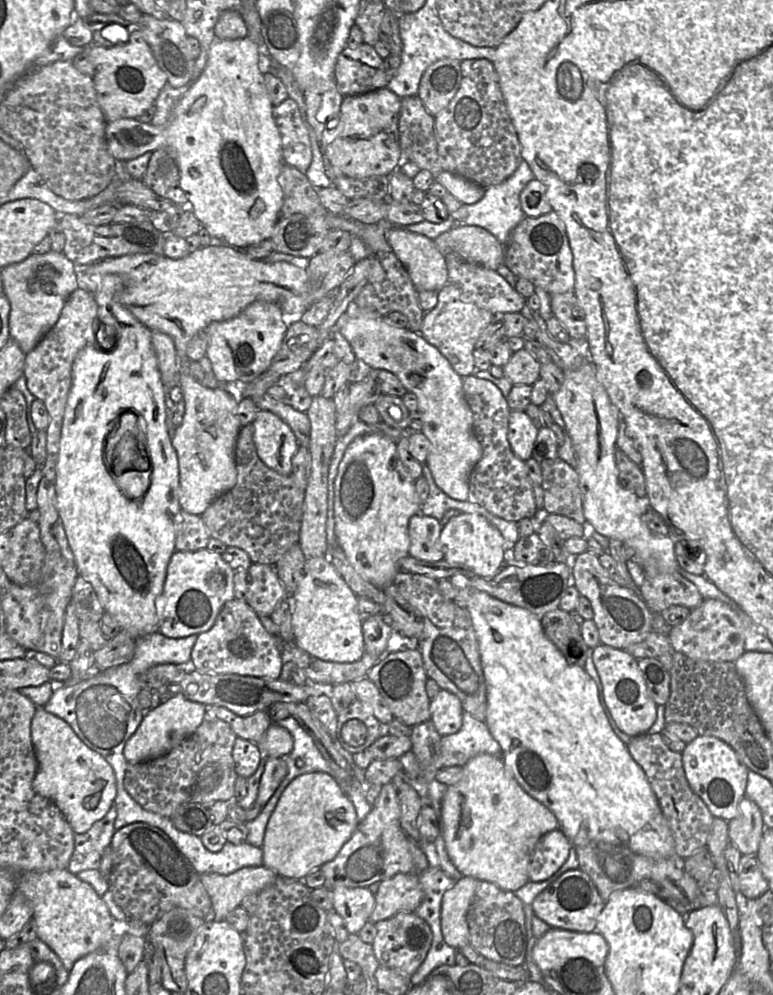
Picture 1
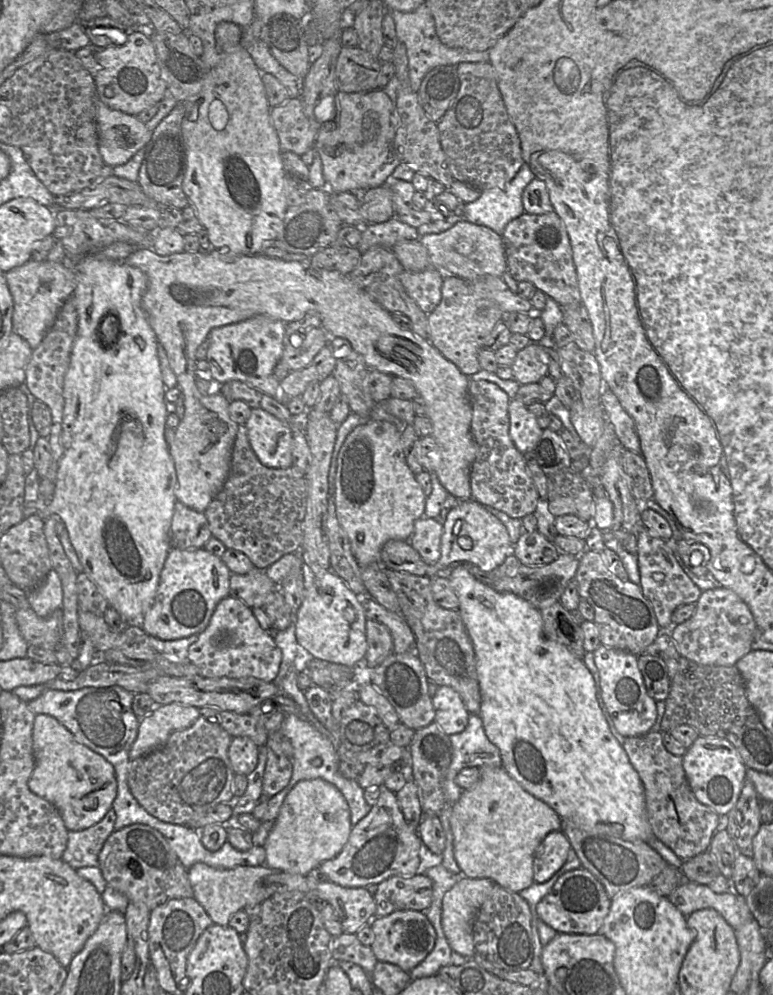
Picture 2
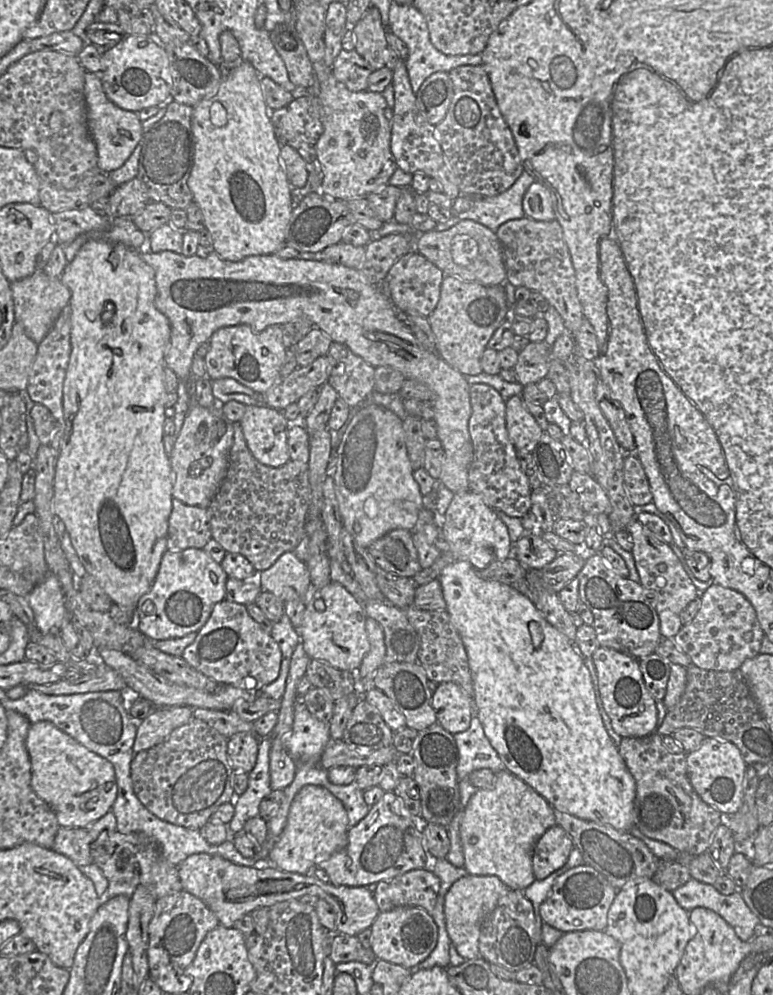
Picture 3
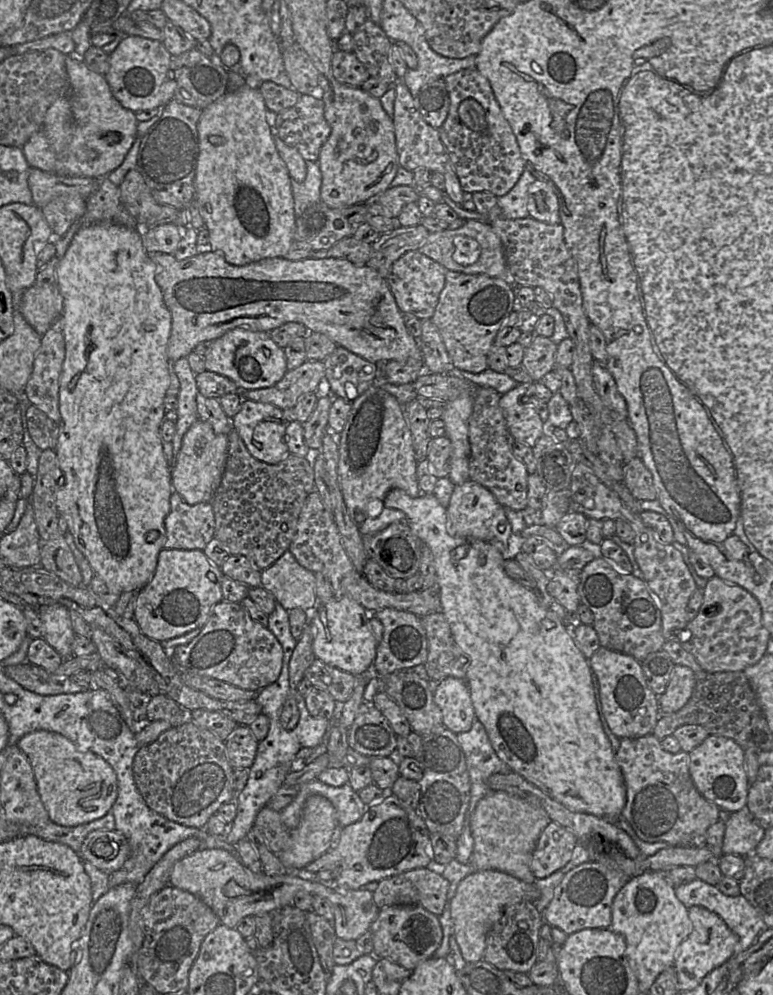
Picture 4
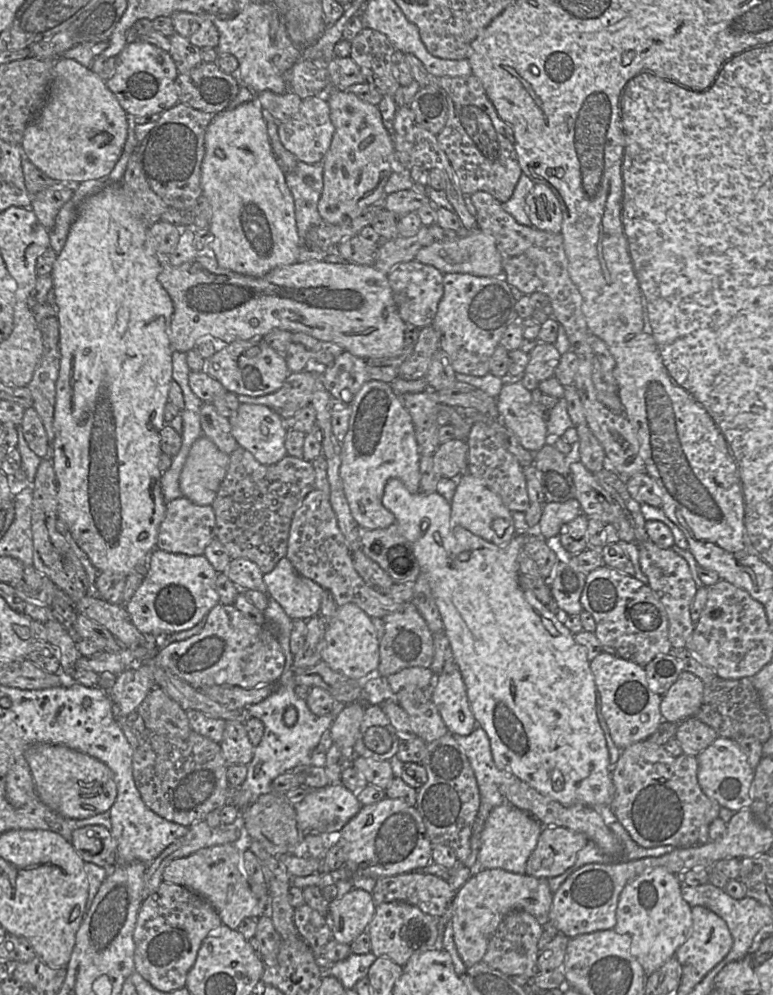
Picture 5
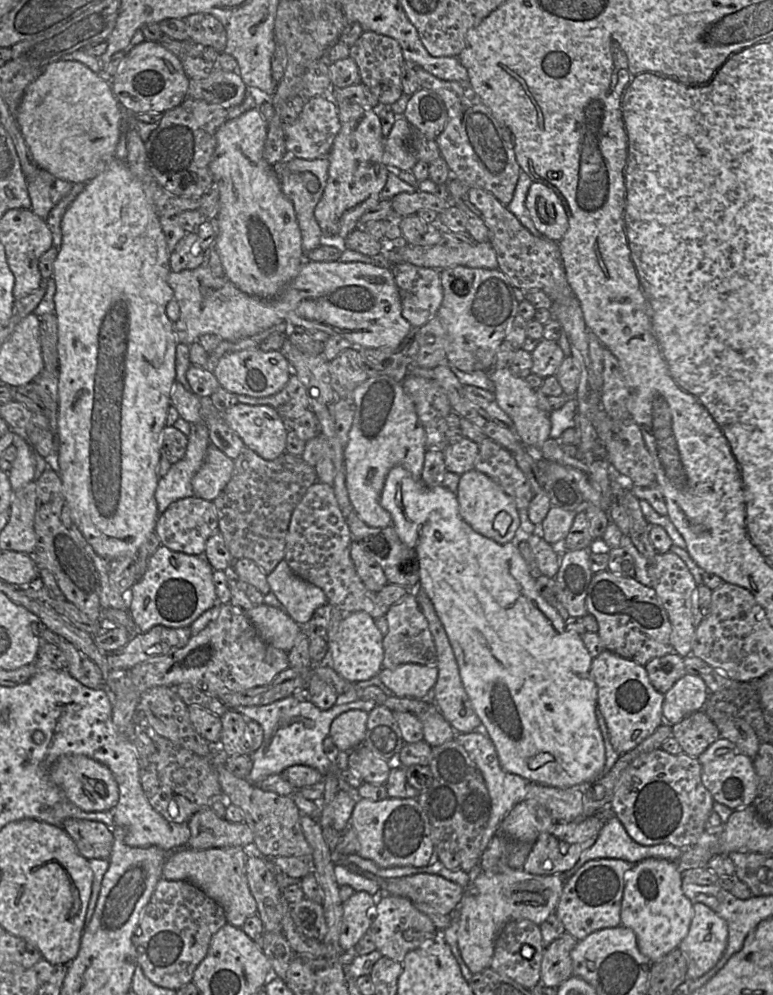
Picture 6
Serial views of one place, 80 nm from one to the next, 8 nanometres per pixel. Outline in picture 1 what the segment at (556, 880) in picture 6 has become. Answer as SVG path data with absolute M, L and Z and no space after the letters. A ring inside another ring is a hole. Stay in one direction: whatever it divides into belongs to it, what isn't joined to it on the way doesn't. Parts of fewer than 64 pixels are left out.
M462 877L442 896L442 936L446 944L457 951L469 945L467 913L478 886L478 880L472 877Z

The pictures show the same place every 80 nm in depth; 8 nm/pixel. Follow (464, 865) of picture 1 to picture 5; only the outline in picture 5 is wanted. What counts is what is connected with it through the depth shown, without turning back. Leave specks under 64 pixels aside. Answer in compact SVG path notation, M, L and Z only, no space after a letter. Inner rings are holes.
M509 802L493 808L481 833L477 864L481 869L499 868L516 874L526 874L527 860L537 845L543 827L529 813Z

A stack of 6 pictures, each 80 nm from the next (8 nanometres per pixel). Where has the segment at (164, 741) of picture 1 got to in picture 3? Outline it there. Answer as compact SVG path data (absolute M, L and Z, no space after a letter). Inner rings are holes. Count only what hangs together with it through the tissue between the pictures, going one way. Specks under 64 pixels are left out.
M155 707L137 726L134 754L162 743L174 729L187 724L192 717L190 707Z

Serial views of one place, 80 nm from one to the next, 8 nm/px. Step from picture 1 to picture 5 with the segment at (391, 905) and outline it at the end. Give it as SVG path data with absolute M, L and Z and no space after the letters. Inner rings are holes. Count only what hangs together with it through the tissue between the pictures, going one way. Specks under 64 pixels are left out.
M407 872L376 879L372 898L375 903L405 902L434 917L442 916L456 895L450 884L425 872Z

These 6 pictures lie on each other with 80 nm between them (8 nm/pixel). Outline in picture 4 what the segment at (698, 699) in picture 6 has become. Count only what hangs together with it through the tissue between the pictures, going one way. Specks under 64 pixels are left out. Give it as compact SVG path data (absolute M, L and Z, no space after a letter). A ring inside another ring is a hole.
M676 664L665 692L658 696L662 714L671 714L680 710L690 699L695 685L695 672L690 668Z

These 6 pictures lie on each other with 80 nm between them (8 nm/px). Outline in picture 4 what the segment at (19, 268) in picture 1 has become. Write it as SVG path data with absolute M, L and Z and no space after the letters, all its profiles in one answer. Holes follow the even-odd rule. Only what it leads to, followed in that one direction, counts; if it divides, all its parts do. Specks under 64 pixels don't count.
M56 283L29 287L22 295L20 311L35 331L43 336L63 311L63 297Z

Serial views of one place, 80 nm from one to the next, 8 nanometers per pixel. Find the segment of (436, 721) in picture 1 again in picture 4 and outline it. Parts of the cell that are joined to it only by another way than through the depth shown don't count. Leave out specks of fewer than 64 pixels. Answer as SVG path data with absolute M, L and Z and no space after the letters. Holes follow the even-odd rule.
M455 677L441 680L433 698L441 710L444 727L455 734L468 732L472 728L476 715L464 680Z

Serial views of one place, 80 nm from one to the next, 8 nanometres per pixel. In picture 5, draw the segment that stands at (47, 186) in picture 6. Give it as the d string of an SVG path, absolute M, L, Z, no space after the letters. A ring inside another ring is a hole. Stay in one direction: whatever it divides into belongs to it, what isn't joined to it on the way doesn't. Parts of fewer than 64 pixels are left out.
M59 183L31 195L31 209L49 232L61 207L71 199L79 183Z

